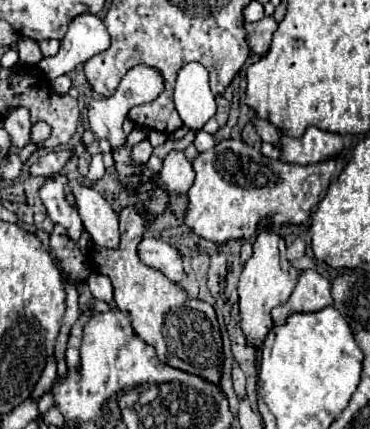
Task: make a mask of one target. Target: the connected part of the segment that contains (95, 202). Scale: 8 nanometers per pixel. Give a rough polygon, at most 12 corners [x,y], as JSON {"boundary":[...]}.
{"boundary":[[76,180],[84,228],[104,248],[118,248],[118,214],[100,192]]}

